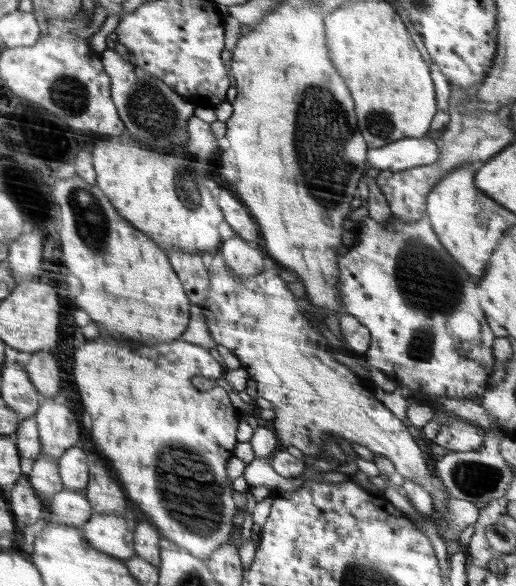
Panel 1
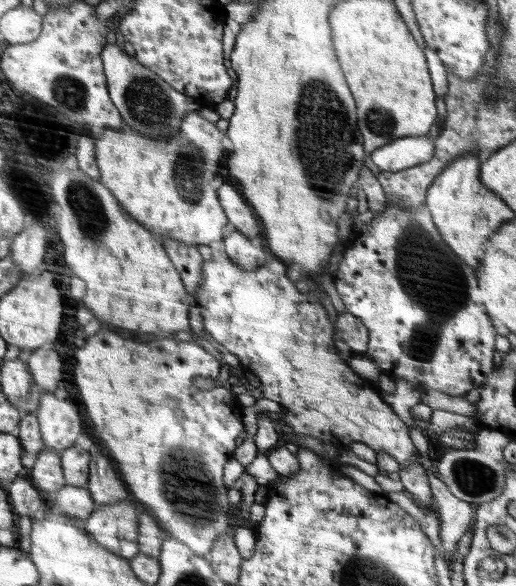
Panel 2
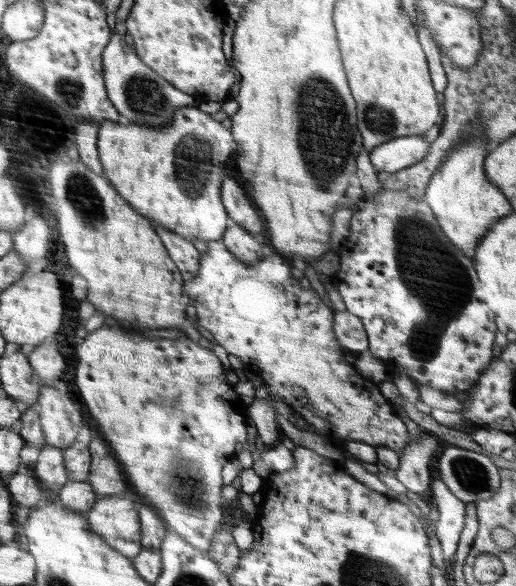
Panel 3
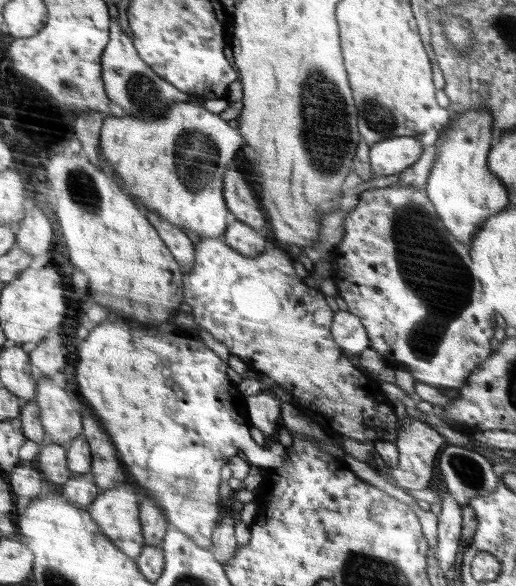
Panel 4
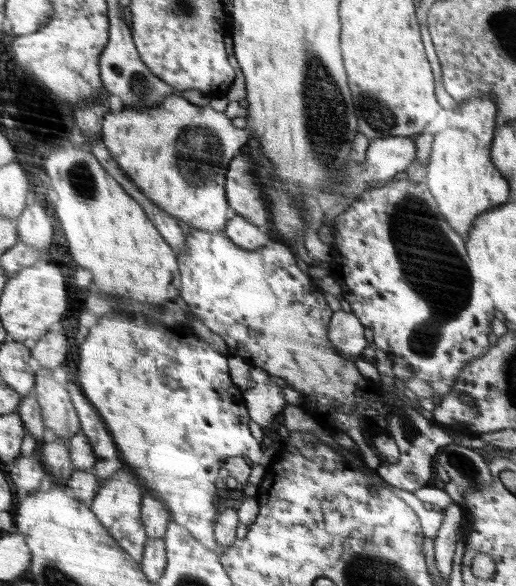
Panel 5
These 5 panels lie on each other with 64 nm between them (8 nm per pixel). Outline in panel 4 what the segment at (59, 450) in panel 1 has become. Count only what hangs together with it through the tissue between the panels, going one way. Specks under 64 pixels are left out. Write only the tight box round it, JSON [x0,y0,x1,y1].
[37,376,85,448]

